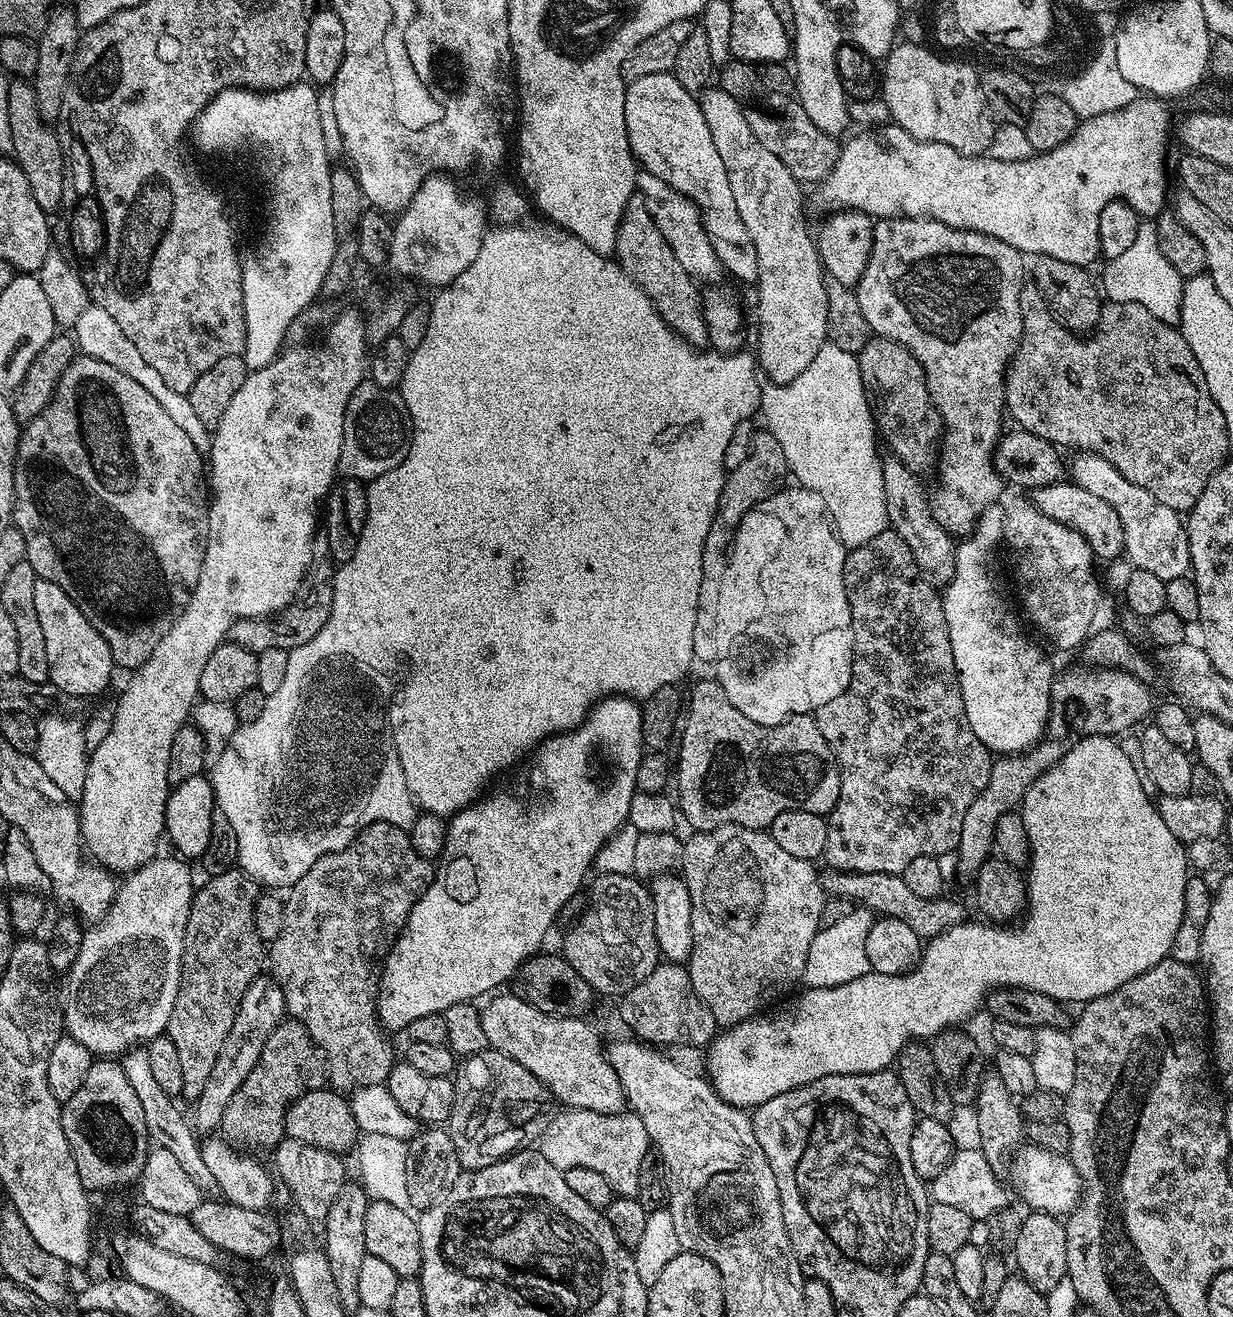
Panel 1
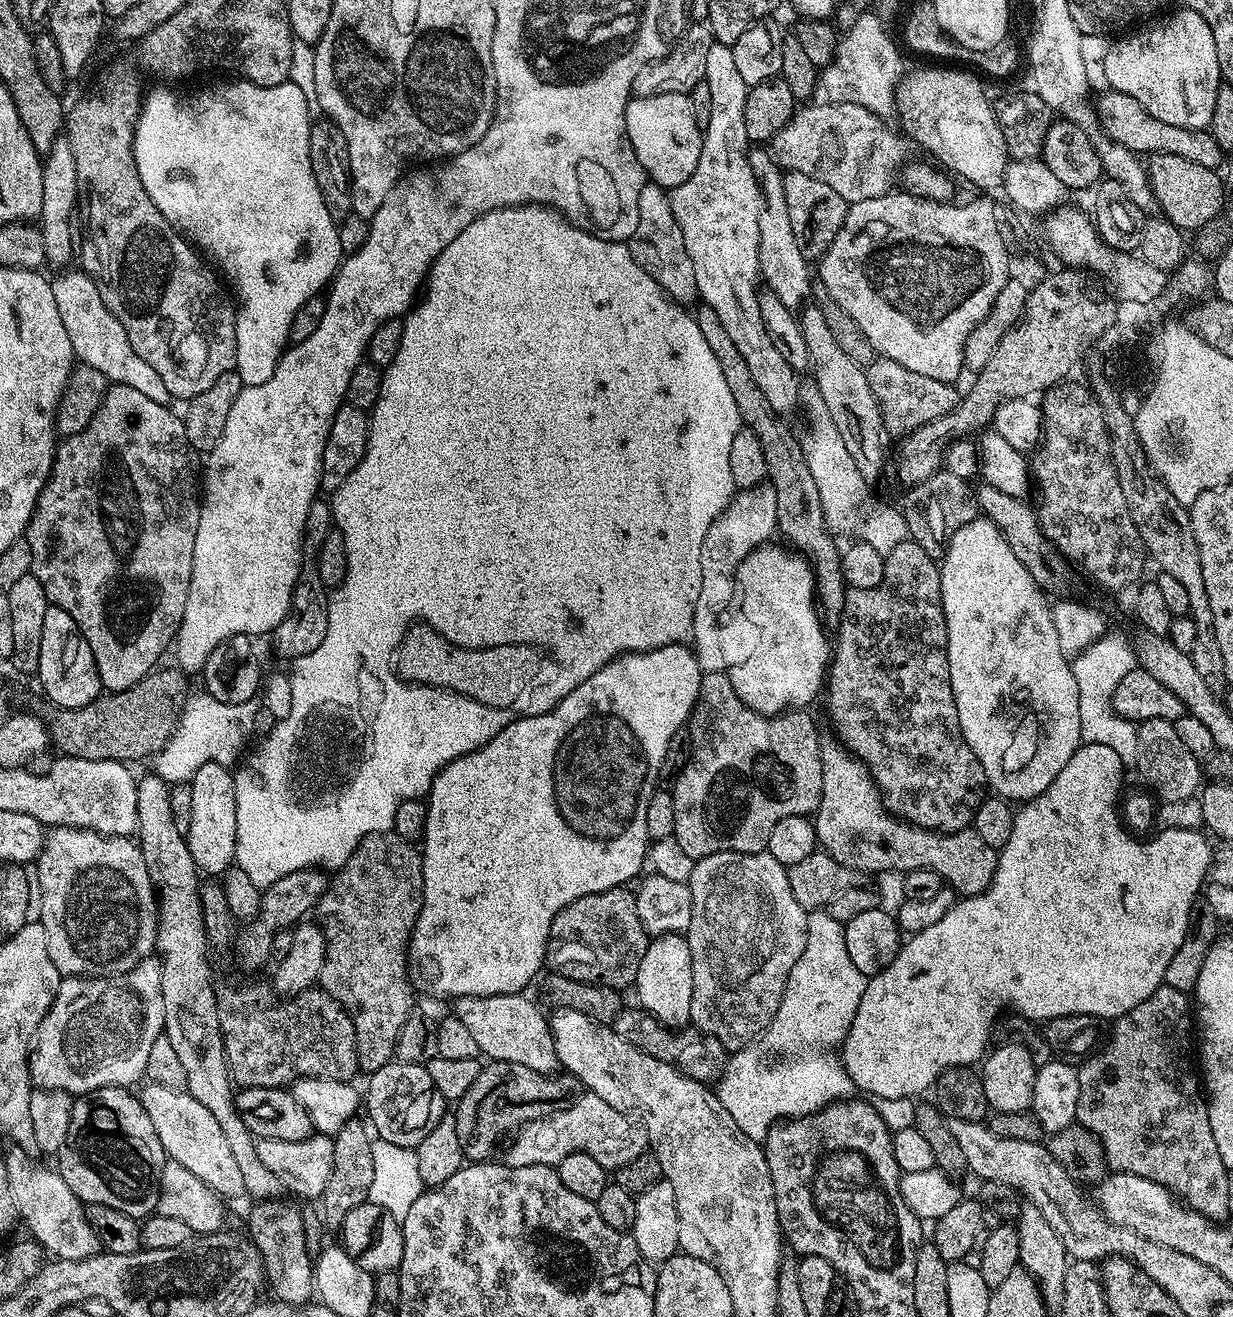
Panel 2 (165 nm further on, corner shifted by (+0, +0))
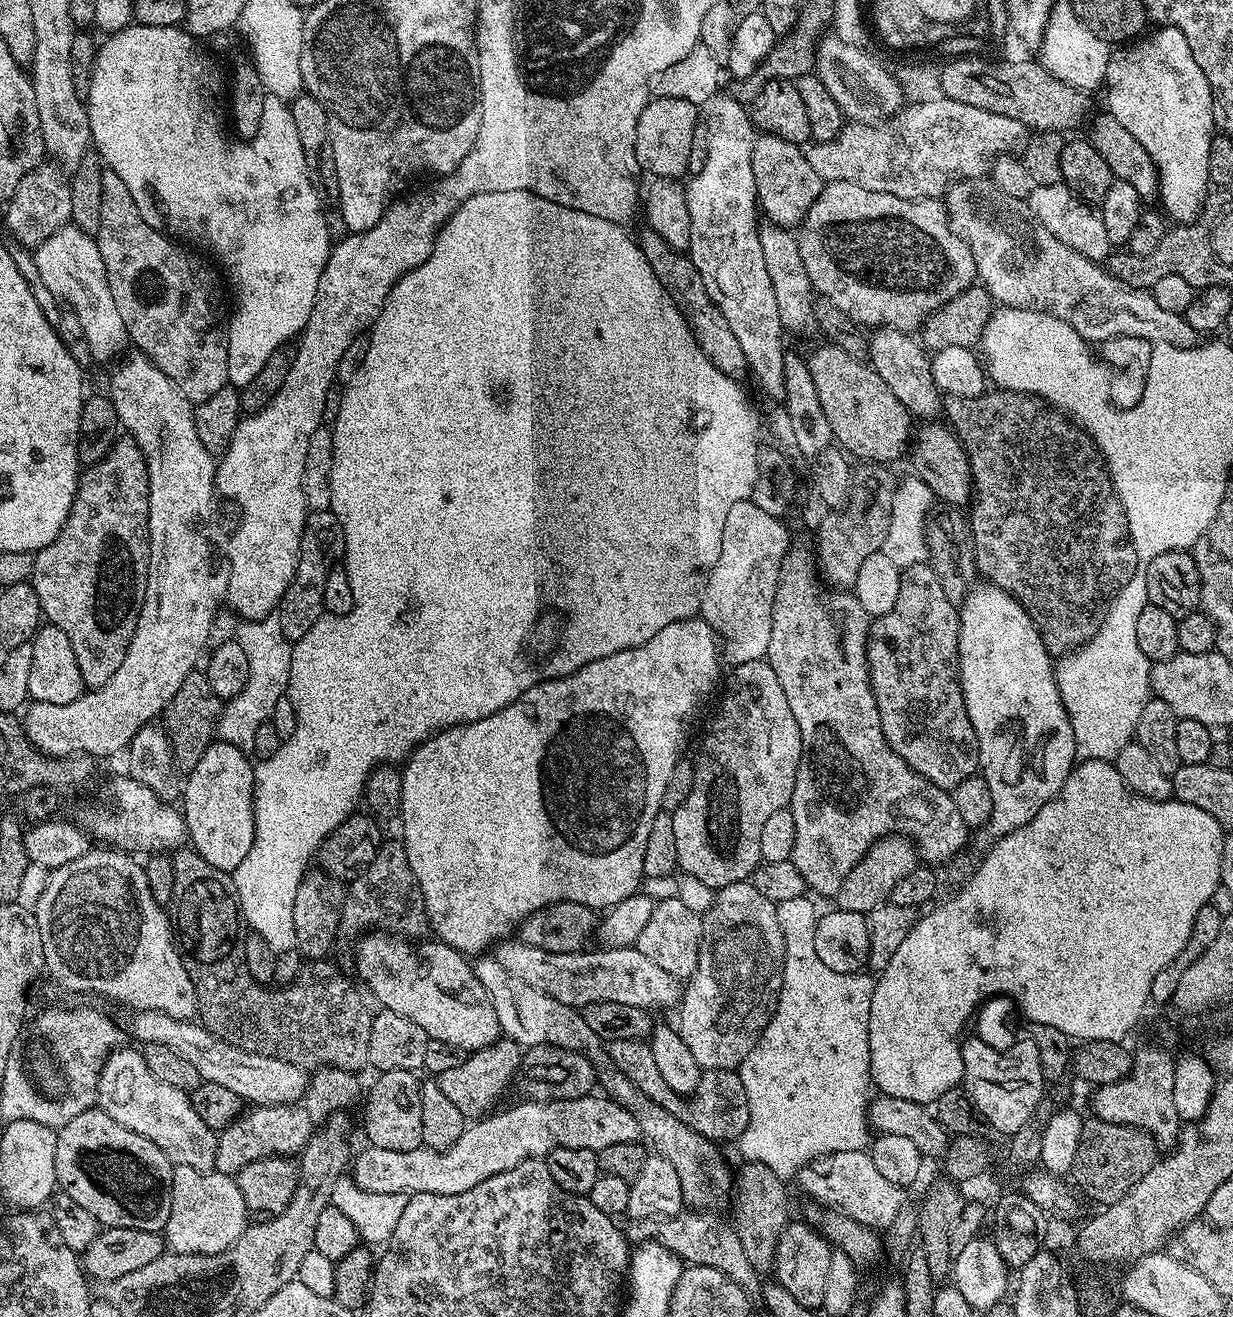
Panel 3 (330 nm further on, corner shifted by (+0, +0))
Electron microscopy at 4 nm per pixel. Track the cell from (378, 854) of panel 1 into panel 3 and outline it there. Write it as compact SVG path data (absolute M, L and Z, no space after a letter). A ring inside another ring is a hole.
M399 839L381 843L378 854L374 854L374 862L351 880L344 893L340 932L356 936L359 932L368 934L373 930L387 930L400 938L424 938L430 932L422 886L418 886L418 878L414 870L410 870L410 858L406 858L406 850Z

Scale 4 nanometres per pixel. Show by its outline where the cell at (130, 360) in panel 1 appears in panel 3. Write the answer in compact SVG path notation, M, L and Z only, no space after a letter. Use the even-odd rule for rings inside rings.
M69 222L54 234L50 234L46 242L39 244L34 249L34 255L38 274L42 274L42 282L46 282L46 290L50 290L50 294L54 294L57 301L65 305L68 303L72 307L72 312L80 323L80 332L84 335L93 358L115 361L125 351L123 348L124 344L126 348L128 335L122 326L118 306L114 306L110 282L106 282L106 266L102 266L102 254L98 254L96 237L86 235Z

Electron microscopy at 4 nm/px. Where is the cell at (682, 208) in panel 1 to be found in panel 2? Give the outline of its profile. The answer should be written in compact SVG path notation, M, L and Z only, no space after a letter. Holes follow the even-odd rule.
M713 42L710 46L704 83L710 86L710 126L702 130L704 141L698 170L694 170L682 186L671 189L670 206L682 229L686 254L690 254L690 262L694 262L699 299L718 314L722 327L730 334L734 346L738 346L771 408L788 418L800 400L801 377L786 358L774 350L766 335L766 326L762 326L762 313L758 311L758 285L762 280L758 262L758 218L762 201L760 181L748 160L746 98L750 86L742 82L729 45Z

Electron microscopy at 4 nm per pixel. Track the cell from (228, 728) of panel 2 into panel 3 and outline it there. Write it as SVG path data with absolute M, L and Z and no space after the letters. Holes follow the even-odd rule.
M273 614L262 620L244 620L234 632L236 639L246 650L246 658L250 658L250 678L246 678L246 686L242 694L227 701L220 710L218 736L238 746L243 752L251 753L254 746L254 733L258 726L269 723L274 706L285 699L290 682L290 662L292 661L293 641L282 634L279 615Z

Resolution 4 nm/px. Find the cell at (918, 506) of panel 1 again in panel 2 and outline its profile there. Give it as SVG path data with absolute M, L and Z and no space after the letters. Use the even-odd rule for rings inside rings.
M805 307L799 313L798 319L802 326L802 338L806 338L808 363L813 369L816 367L815 395L826 402L828 416L834 422L838 434L842 434L842 442L850 453L851 467L860 473L861 481L873 482L884 472L884 422L880 414L880 404L870 390L865 365L850 358L837 345L819 308Z

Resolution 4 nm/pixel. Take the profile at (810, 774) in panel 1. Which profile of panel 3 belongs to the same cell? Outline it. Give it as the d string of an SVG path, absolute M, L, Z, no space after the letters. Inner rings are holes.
M767 659L754 662L742 662L731 669L728 676L728 685L724 688L724 701L720 704L720 713L712 720L712 729L700 748L700 757L695 757L696 777L694 778L694 790L690 790L690 798L678 806L678 810L672 813L674 822L674 839L678 845L678 868L681 873L698 878L706 886L719 890L734 882L748 880L752 873L760 867L760 851L762 850L762 826L766 826L770 814L778 814L778 810L789 807L794 794L794 780L798 774L798 766L802 758L802 738L798 730L798 722L794 722L794 713L790 711L790 702L786 702L786 690L778 682L778 674L768 665Z

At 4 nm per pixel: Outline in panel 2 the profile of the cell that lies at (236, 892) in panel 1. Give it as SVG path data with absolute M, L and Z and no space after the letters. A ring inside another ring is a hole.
M319 867L294 870L294 874L286 874L286 878L278 878L269 888L263 889L261 906L257 916L247 921L239 929L238 939L234 948L240 951L240 964L244 968L260 968L264 963L269 963L272 955L272 939L278 930L292 928L305 919L308 911L319 905L324 892L329 886L330 880L323 876Z

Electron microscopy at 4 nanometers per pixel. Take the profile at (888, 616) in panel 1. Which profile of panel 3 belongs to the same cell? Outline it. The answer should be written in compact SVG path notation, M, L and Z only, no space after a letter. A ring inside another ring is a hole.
M931 563L905 567L900 578L898 602L894 610L875 617L868 625L868 677L878 702L878 718L882 718L882 734L908 767L932 780L934 786L953 789L967 776L977 775L980 751L970 714L966 714L966 702L960 685L960 655L958 634L960 614L957 605L946 598L934 574Z

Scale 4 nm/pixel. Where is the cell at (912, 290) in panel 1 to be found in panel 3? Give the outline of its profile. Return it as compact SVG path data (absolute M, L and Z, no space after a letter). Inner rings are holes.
M854 182L825 183L824 188L818 194L814 206L806 214L803 224L798 228L798 250L802 250L802 262L806 265L806 274L810 274L810 282L813 288L821 296L825 296L838 306L842 313L860 326L869 324L869 329L893 328L899 332L915 333L920 325L934 310L946 306L950 298L962 294L966 289L973 287L977 279L974 254L970 254L970 246L958 238L958 234L950 226L948 210L939 199L935 200L907 200L906 198L894 198L894 194L882 194L878 190L866 190L866 186Z

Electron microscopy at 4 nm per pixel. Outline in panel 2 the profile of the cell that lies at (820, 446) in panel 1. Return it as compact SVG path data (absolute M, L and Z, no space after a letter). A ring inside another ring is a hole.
M813 395L811 399L812 425L808 428L808 437L805 435L802 443L806 462L810 466L810 475L818 485L818 498L822 498L822 514L828 523L828 531L852 536L848 538L887 553L891 545L909 539L903 511L899 507L891 508L888 504L870 502L869 485L861 481L860 473L855 468L846 467L846 462L850 461L850 453L842 442L842 434L838 434L834 422L828 416L826 402L822 402L822 398L818 395Z

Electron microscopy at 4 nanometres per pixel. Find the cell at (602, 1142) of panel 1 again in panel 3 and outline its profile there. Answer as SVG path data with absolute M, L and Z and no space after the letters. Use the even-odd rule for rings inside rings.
M591 1094L573 1100L525 1099L513 1108L501 1107L469 1123L462 1138L446 1150L421 1146L399 1152L365 1147L365 1152L354 1160L355 1187L374 1194L462 1194L462 1190L474 1190L478 1182L494 1178L494 1174L514 1170L514 1166L527 1160L547 1157L555 1148L589 1148L598 1153L618 1142L639 1141L642 1133L636 1115L607 1095L599 1095Z

